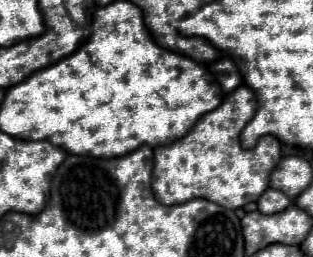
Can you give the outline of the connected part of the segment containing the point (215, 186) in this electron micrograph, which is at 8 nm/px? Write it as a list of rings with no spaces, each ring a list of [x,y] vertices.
[[[241,84],[225,96],[223,104],[199,118],[193,130],[167,146],[155,148],[153,192],[161,204],[183,204],[193,198],[205,198],[229,210],[255,202],[269,186],[269,174],[281,158],[281,142],[277,138],[259,140],[255,148],[243,150],[239,134],[257,110],[255,92]]]

